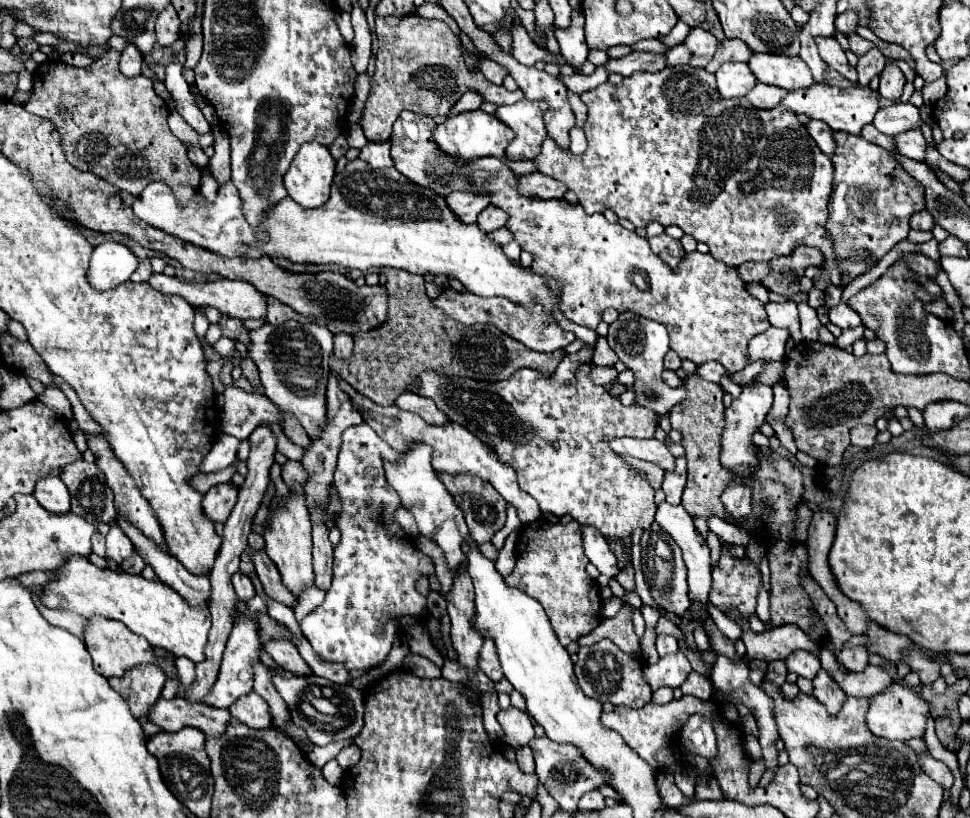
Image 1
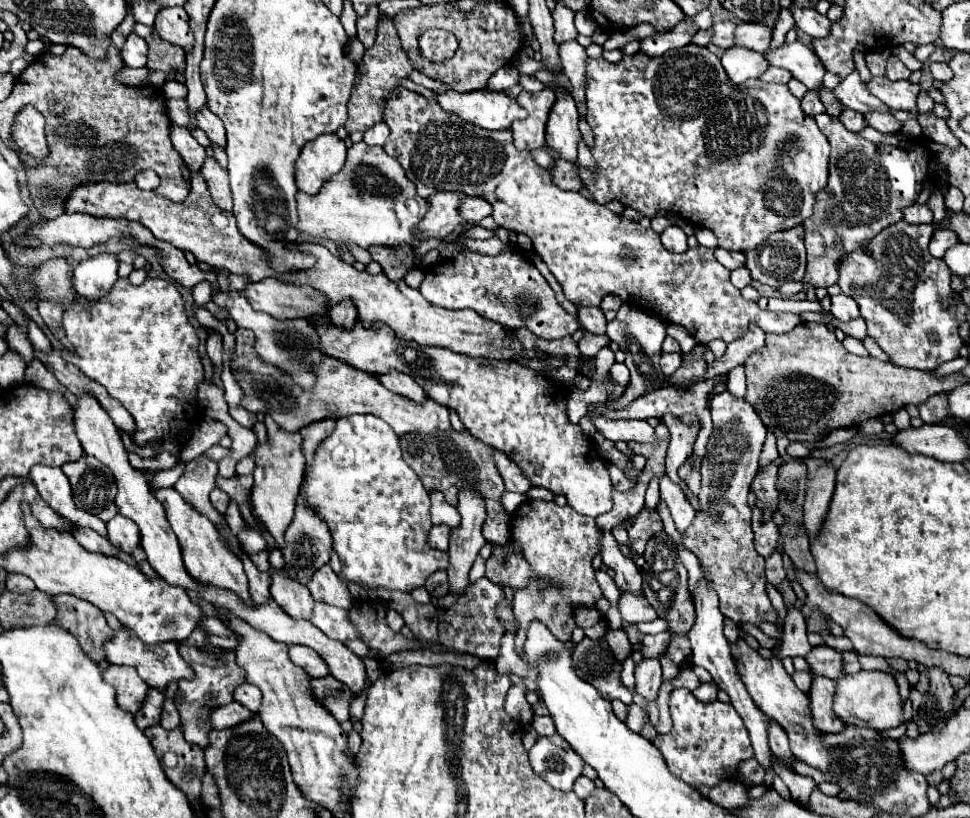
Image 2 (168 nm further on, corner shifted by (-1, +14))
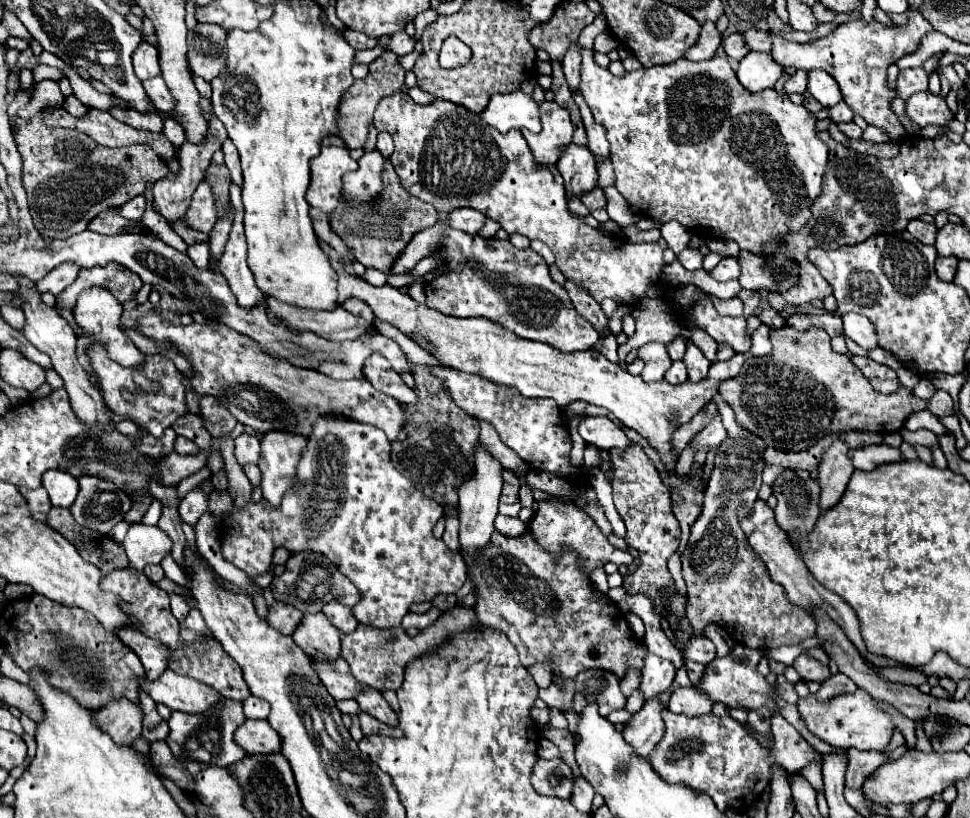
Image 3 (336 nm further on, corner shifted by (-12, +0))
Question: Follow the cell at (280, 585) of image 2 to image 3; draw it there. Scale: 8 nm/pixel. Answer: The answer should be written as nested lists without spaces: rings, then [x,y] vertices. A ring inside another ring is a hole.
[[[323,613],[317,615],[305,615],[297,629],[293,631],[293,641],[307,653],[313,655],[315,651],[325,653],[329,659],[337,659],[341,653],[341,633],[329,619],[325,619]]]

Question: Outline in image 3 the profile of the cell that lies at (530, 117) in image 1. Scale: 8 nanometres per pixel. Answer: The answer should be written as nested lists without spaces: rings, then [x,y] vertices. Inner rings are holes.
[[[555,101],[541,103],[539,113],[541,113],[541,123],[543,123],[541,133],[531,133],[525,129],[521,133],[535,161],[539,165],[553,165],[559,159],[561,147],[571,143],[573,125],[569,119],[569,111],[559,107]]]

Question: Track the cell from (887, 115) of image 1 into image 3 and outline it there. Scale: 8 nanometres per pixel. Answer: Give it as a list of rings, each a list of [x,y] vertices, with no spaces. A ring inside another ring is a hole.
[[[841,101],[829,109],[829,117],[835,119],[835,123],[849,123],[849,121],[853,121],[853,109]]]

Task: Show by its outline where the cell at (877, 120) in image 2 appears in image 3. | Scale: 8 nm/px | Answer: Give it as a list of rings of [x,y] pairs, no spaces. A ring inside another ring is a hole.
[[[869,125],[865,131],[863,131],[863,139],[865,141],[871,141],[871,143],[887,143],[889,141],[889,135],[883,127],[873,127]]]

